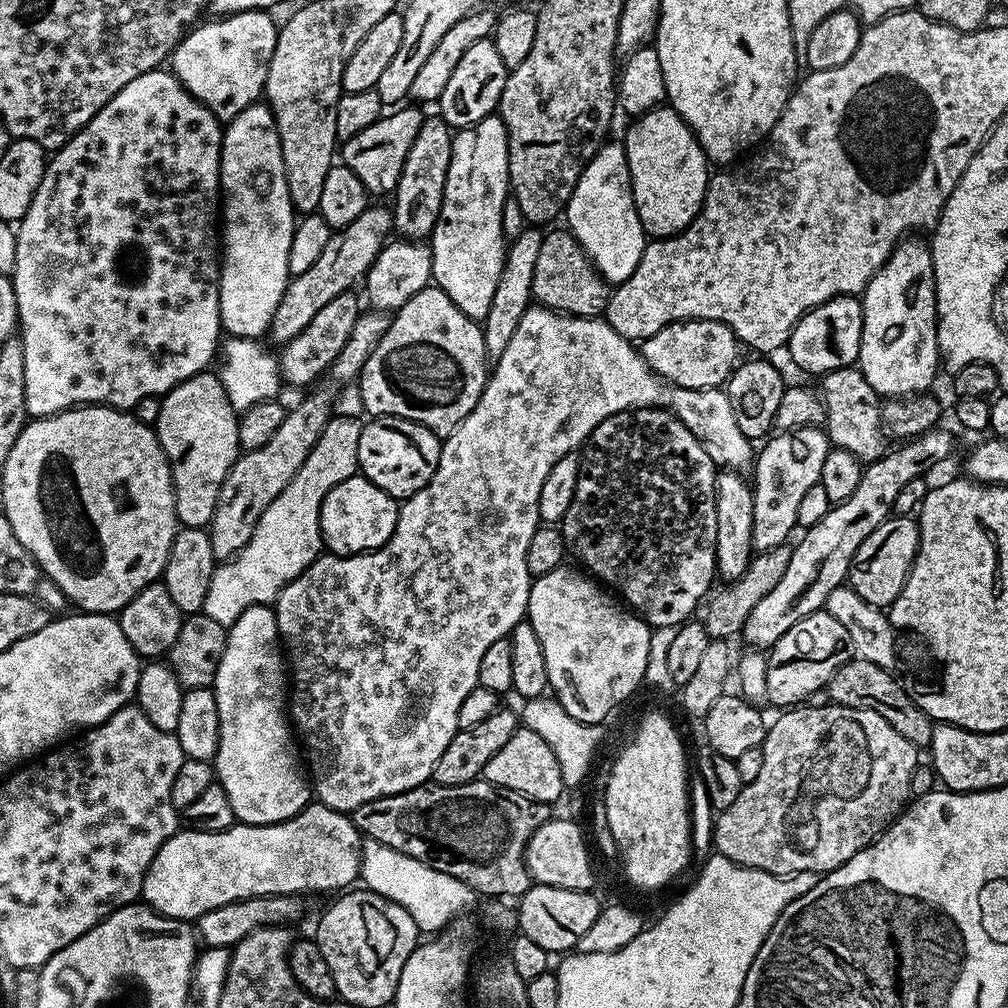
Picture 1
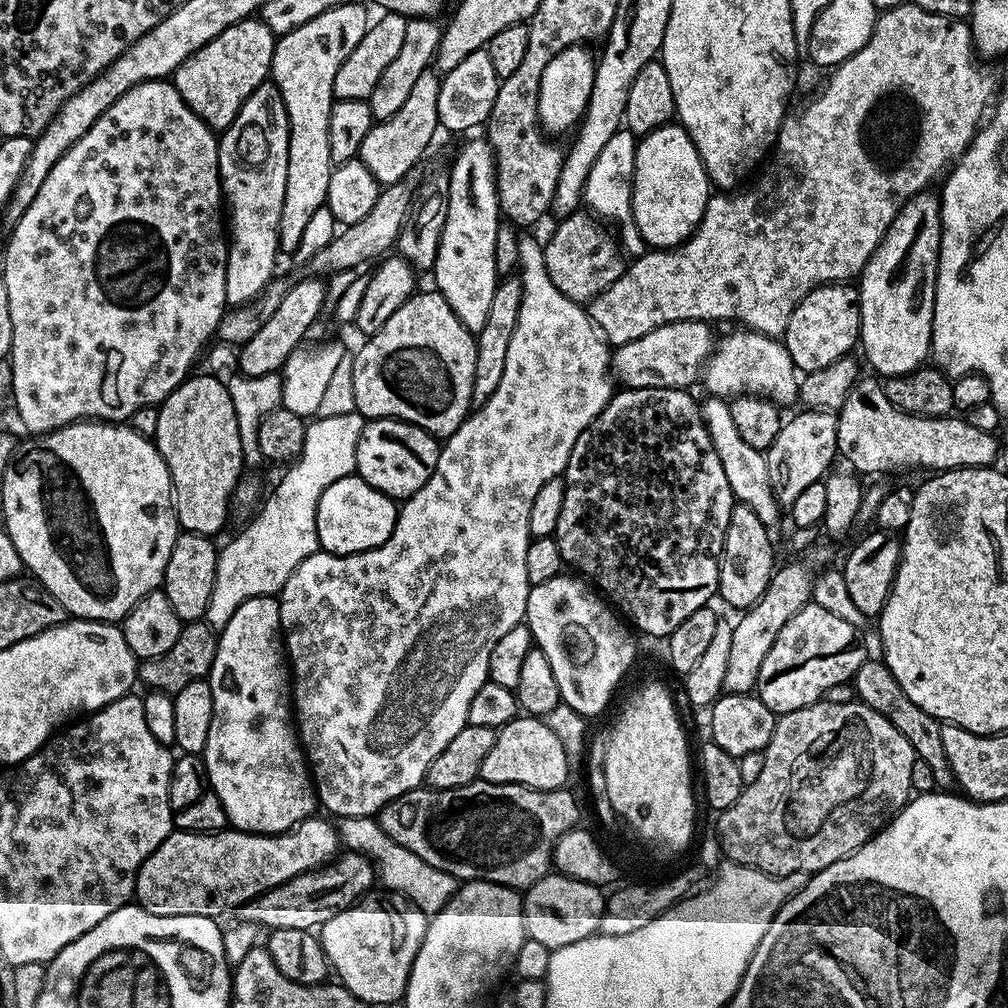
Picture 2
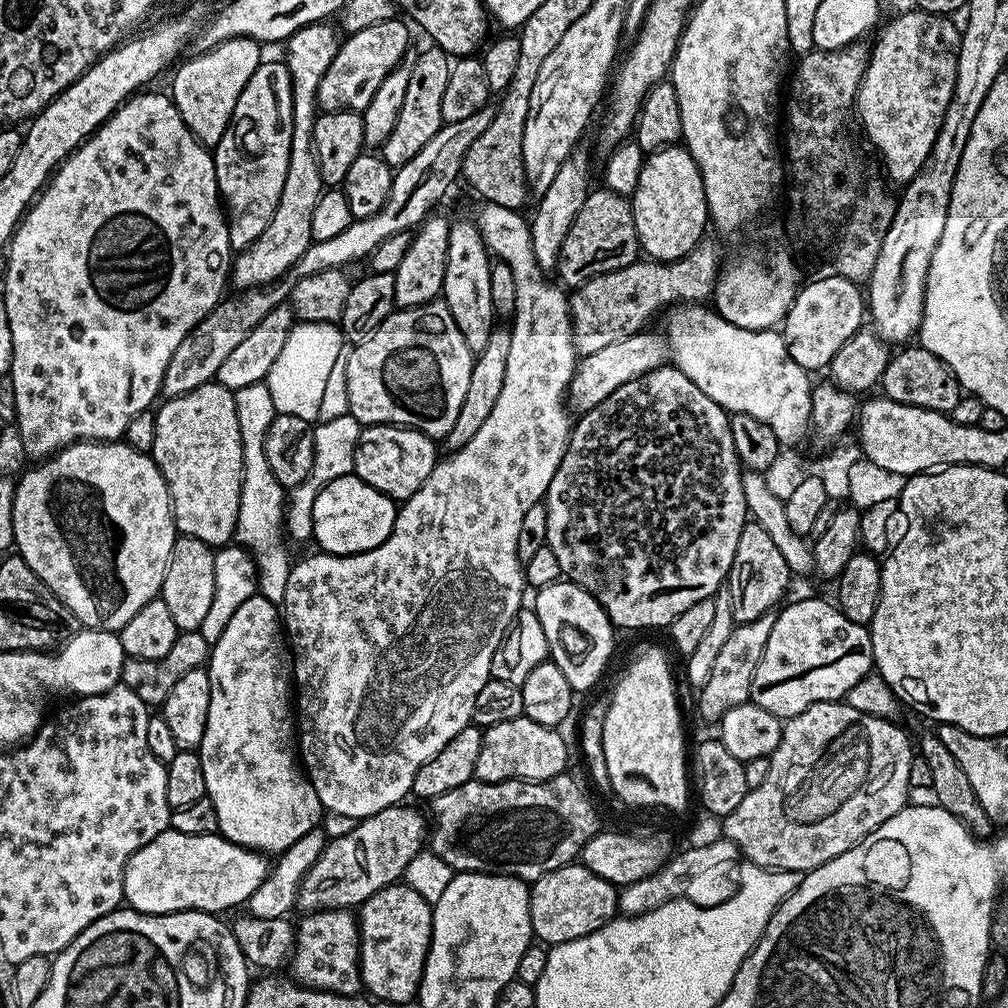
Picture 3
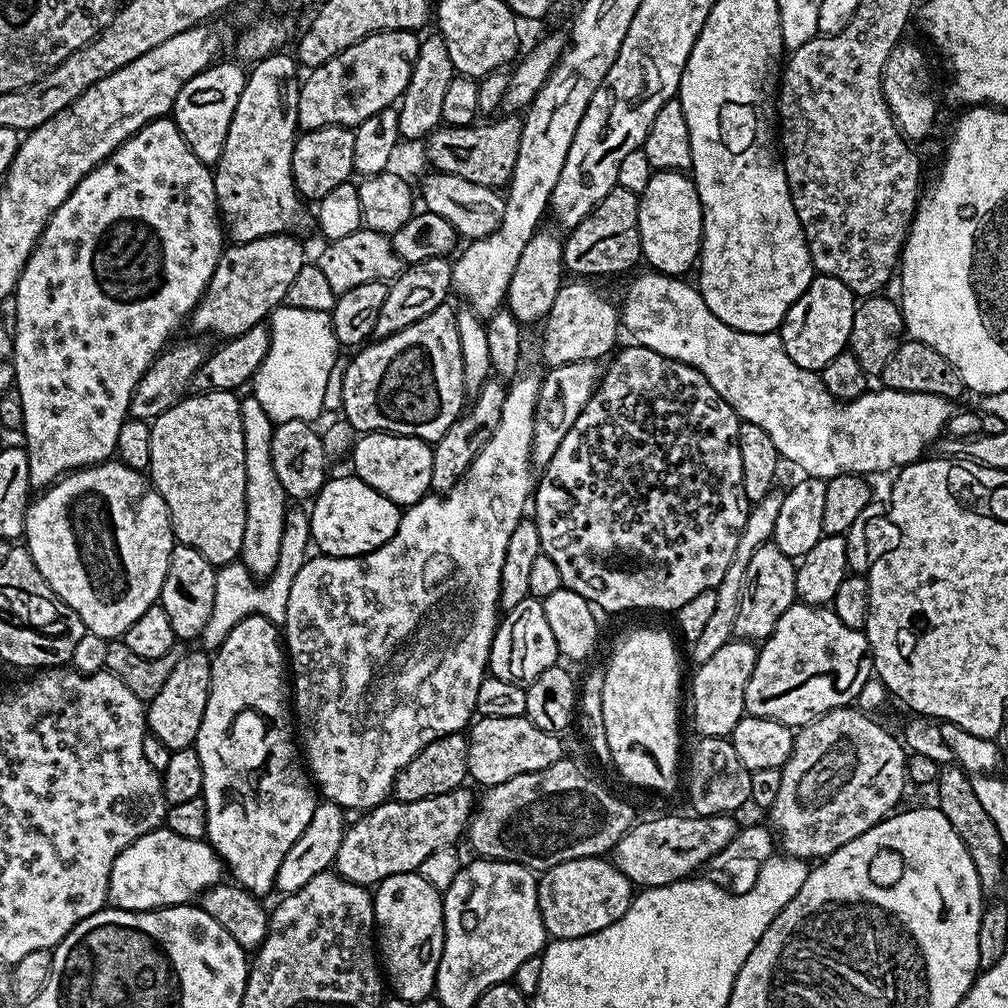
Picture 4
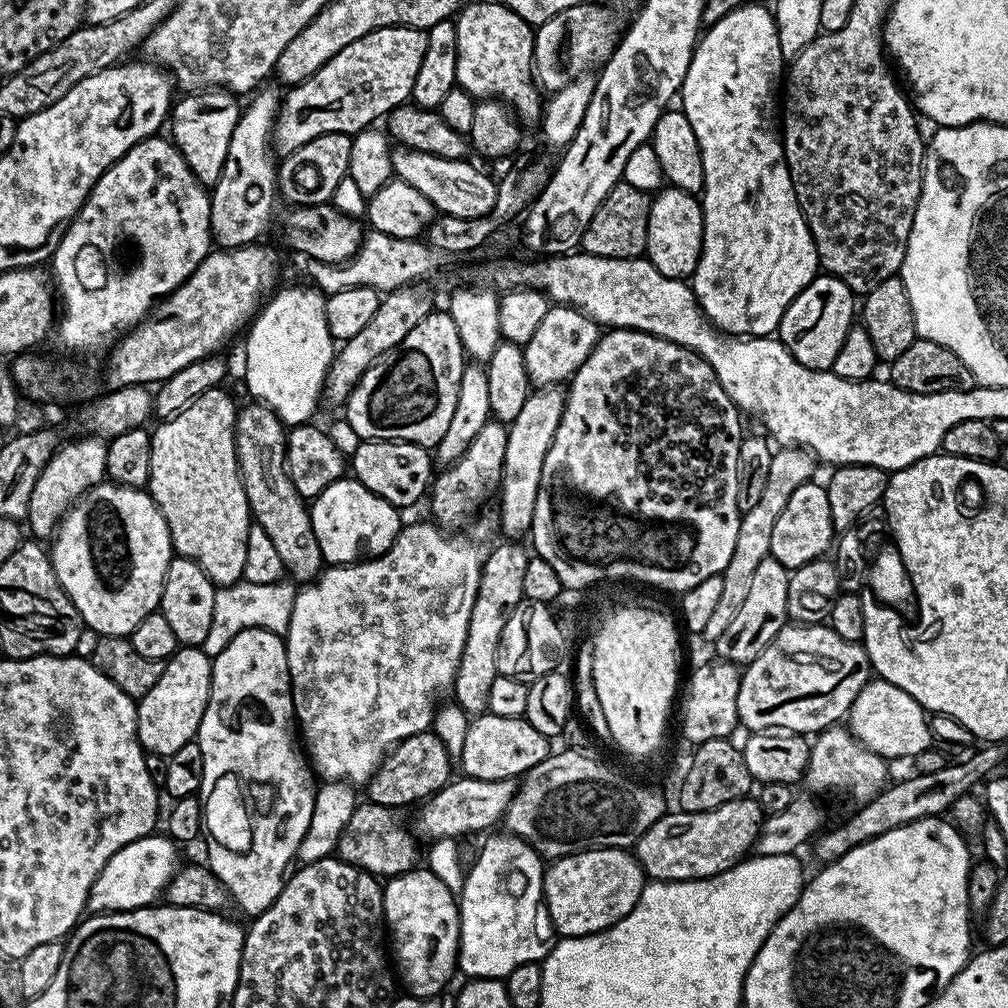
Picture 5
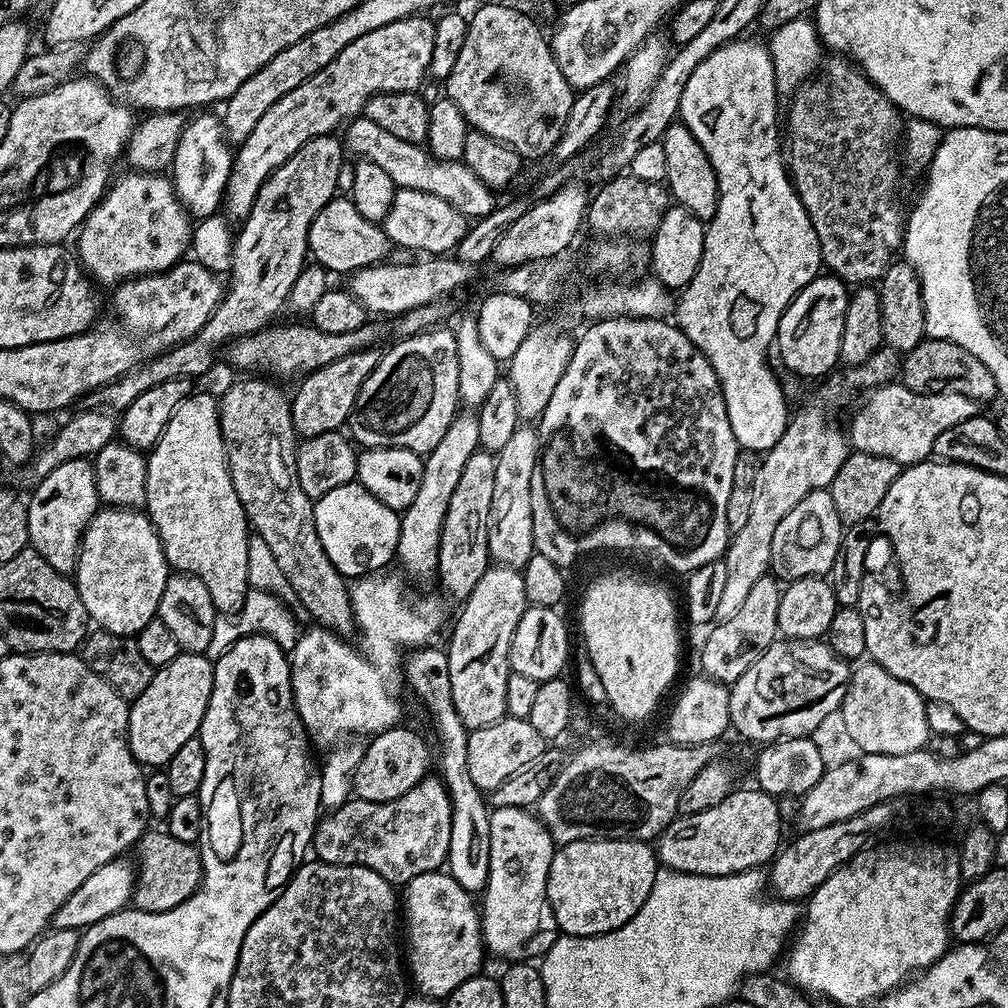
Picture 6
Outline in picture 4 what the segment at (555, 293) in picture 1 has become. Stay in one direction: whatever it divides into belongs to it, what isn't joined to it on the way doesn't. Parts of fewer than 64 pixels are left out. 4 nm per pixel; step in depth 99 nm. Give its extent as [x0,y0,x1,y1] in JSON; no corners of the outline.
[564,187,641,278]

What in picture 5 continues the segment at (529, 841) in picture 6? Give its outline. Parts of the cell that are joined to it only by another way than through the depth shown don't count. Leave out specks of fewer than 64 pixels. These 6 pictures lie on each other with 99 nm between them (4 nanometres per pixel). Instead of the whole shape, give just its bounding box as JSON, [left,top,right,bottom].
[458,835,549,980]

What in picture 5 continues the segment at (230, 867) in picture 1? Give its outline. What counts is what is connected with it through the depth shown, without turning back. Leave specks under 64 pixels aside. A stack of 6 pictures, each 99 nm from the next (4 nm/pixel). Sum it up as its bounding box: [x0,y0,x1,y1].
[87,835,178,914]

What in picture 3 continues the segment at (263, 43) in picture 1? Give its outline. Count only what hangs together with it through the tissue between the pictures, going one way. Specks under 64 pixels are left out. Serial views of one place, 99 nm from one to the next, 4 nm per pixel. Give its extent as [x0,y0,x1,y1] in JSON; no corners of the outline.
[170,38,262,149]

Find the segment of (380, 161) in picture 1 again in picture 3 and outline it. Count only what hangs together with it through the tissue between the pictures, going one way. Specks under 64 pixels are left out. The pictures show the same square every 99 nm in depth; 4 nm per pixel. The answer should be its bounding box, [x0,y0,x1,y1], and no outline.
[382,46,450,166]

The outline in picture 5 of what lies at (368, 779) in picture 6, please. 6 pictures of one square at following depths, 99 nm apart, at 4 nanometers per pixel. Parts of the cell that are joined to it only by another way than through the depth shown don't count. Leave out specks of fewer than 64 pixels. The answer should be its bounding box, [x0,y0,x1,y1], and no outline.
[367,730,454,810]

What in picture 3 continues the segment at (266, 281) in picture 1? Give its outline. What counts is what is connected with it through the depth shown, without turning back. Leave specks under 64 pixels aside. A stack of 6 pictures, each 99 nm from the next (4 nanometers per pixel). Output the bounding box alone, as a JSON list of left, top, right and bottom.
[214,59,292,250]

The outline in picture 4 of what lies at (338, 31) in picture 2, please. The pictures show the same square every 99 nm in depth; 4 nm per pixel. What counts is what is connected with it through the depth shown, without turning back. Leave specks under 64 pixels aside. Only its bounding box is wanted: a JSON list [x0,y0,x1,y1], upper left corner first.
[191,234,306,338]

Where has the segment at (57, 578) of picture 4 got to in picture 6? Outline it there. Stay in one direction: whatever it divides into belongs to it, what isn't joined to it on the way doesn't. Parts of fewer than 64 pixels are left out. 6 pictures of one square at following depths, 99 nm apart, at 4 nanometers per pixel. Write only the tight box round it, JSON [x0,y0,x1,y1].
[74,507,170,637]

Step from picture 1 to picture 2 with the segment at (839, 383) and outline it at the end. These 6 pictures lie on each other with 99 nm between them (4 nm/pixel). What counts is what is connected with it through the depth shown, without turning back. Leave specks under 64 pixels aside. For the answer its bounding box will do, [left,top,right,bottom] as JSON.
[836,379,1000,473]

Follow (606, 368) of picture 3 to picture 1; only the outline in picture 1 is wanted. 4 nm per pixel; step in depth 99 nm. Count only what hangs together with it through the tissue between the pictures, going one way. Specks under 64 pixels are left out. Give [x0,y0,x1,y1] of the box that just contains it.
[642,320,738,388]

